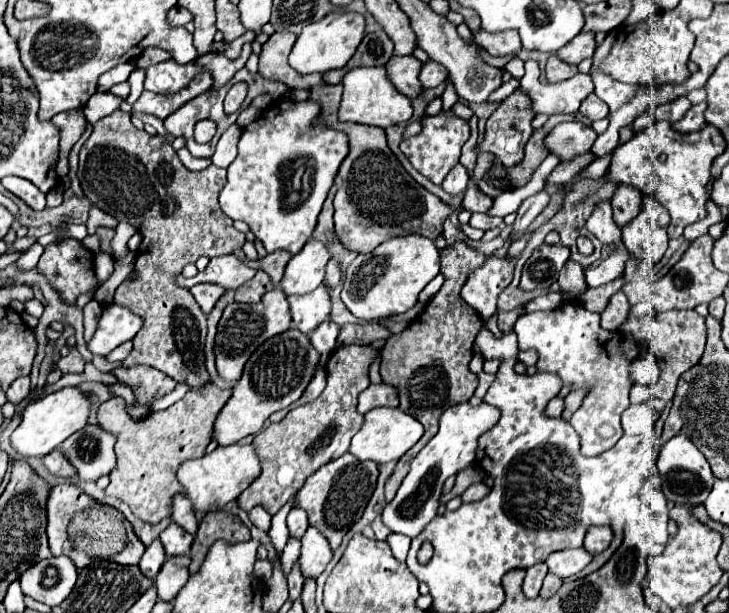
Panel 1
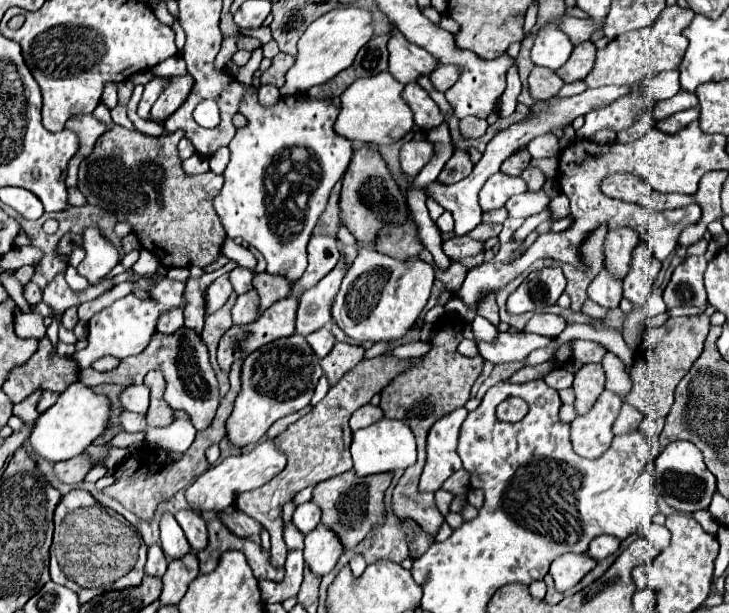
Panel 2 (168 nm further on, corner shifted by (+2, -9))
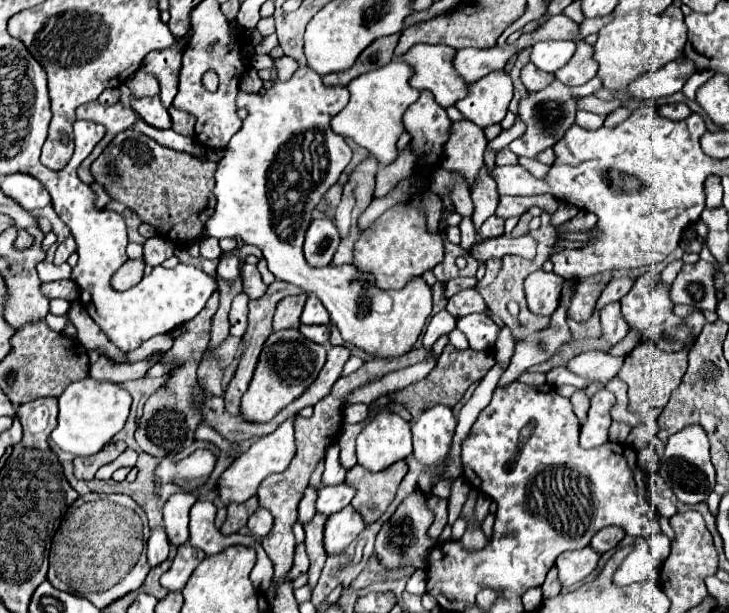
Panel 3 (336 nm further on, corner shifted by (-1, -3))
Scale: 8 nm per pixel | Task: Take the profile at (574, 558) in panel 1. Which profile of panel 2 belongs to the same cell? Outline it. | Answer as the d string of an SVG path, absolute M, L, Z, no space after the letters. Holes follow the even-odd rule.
M560 555L550 565L550 575L554 577L556 589L562 593L572 589L588 571L596 567L596 561L588 555Z

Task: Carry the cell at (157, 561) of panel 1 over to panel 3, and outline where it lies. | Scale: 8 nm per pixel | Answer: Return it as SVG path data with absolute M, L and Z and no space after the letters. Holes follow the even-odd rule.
M155 527L151 531L151 537L147 539L147 559L149 559L151 567L163 563L169 557L169 551L171 551L171 545L169 545L165 529L163 527Z

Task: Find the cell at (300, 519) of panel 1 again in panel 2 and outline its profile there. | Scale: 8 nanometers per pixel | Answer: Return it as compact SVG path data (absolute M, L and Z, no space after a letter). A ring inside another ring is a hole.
M304 503L300 507L296 507L294 515L292 515L292 523L296 525L296 529L302 535L308 535L320 521L320 509L312 503Z

